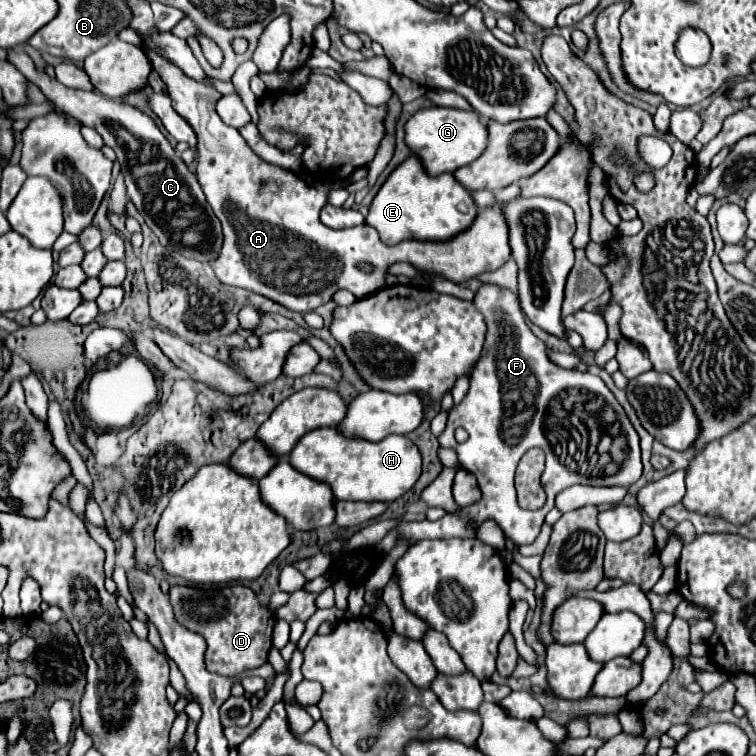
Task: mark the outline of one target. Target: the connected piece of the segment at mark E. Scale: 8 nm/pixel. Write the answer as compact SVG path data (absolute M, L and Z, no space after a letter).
M410 154L386 178L370 204L366 224L374 226L386 244L396 244L408 238L416 240L448 240L460 230L466 230L478 214L470 192L458 184L452 174L430 176L416 154Z

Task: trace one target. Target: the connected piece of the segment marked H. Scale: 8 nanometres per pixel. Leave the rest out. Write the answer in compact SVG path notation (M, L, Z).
M330 426L304 434L288 458L302 474L330 484L338 500L392 502L404 496L422 472L422 456L416 444L406 436L388 436L380 442L368 442L362 438L348 438L338 428Z

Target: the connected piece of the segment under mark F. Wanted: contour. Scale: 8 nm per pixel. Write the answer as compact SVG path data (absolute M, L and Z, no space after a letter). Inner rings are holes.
M480 284L474 306L488 326L484 350L476 370L470 374L470 390L460 404L452 406L446 430L440 434L438 442L440 446L458 452L462 468L476 476L482 498L436 522L422 520L400 524L380 542L380 554L388 554L400 536L408 538L410 544L424 538L476 538L478 528L486 520L494 520L504 532L504 538L512 540L514 546L532 544L540 534L544 516L554 508L556 494L568 486L628 488L642 476L638 434L624 408L598 376L564 370L548 360L544 342L538 340L526 324L518 294L496 284ZM554 416L558 420L554 420ZM550 420L554 420L554 424L566 420L570 426L566 426L568 430L550 430ZM458 428L468 432L468 440L456 440L454 432ZM534 446L546 452L541 484L548 498L540 510L522 510L516 504L514 470L524 452Z

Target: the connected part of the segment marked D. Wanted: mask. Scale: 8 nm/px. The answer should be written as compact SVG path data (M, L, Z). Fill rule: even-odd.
M176 584L170 588L168 598L176 620L201 634L208 644L206 666L208 670L220 676L236 676L246 670L260 668L268 660L268 650L272 648L272 628L276 616L268 610L266 604L256 600L256 594L242 584L224 584L212 588L192 588Z

